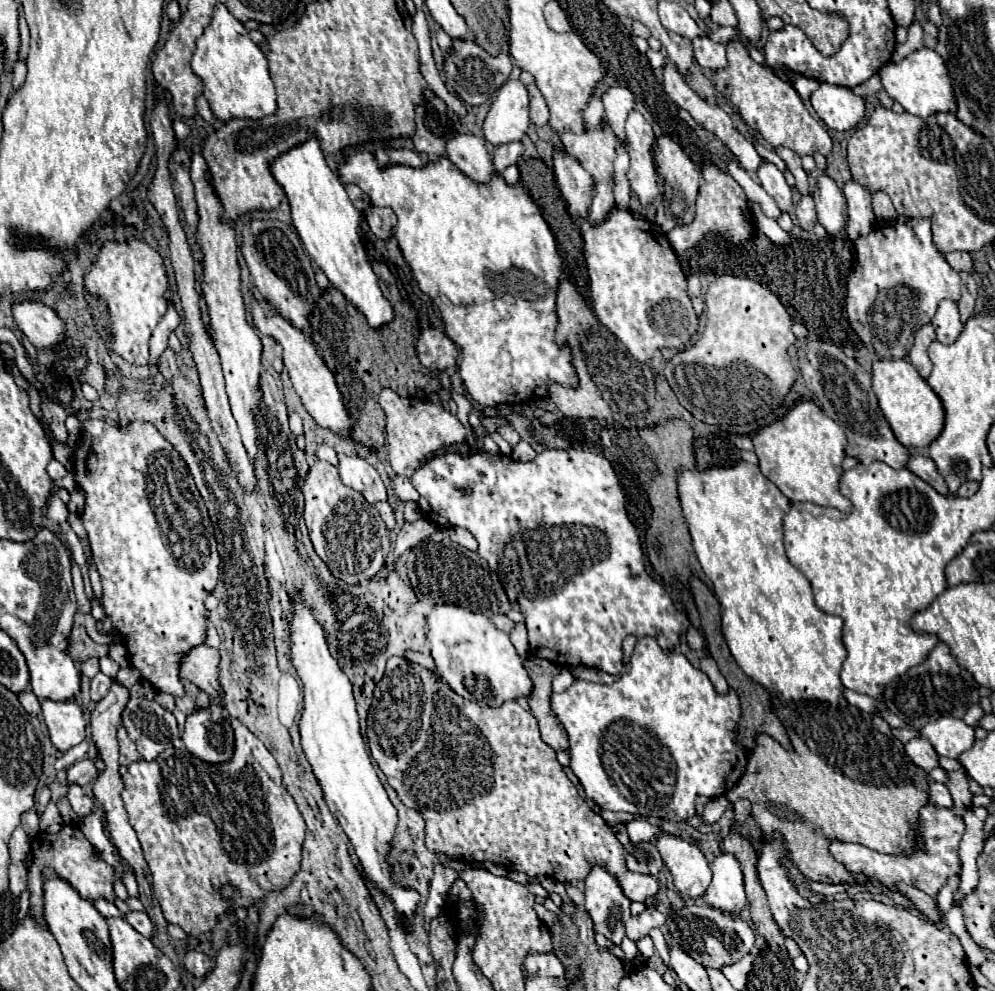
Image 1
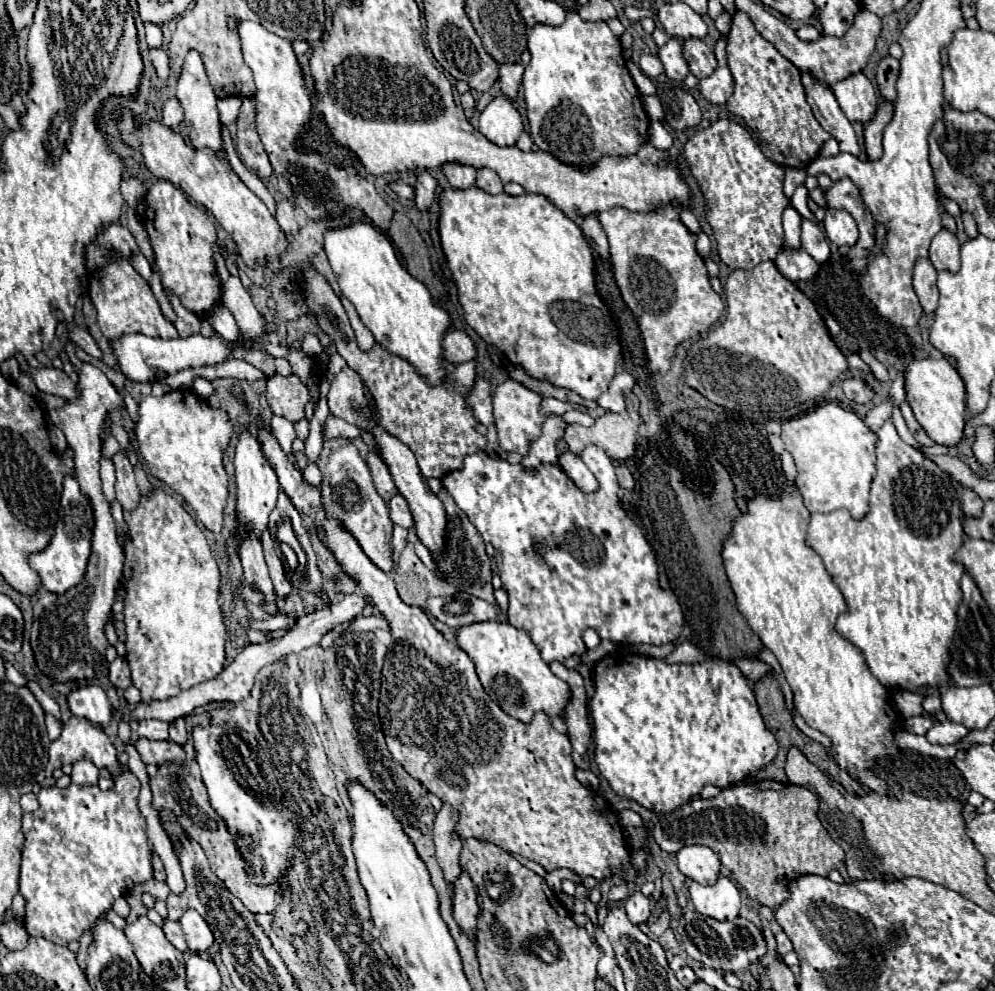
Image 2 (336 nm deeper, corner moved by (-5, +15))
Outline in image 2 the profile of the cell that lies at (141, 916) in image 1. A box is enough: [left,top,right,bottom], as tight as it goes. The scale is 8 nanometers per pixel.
[163,918,189,952]

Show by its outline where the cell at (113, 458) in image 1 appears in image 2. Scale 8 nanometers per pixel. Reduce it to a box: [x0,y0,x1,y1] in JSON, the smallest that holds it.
[123,488,227,702]

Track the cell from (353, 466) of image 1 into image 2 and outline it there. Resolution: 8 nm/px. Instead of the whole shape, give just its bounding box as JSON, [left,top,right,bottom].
[367,450,397,502]

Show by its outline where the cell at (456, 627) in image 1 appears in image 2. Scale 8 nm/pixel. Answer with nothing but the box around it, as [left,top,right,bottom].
[457,620,569,722]

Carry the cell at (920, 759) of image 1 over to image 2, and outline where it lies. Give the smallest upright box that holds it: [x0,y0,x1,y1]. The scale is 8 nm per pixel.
[925,720,969,746]

